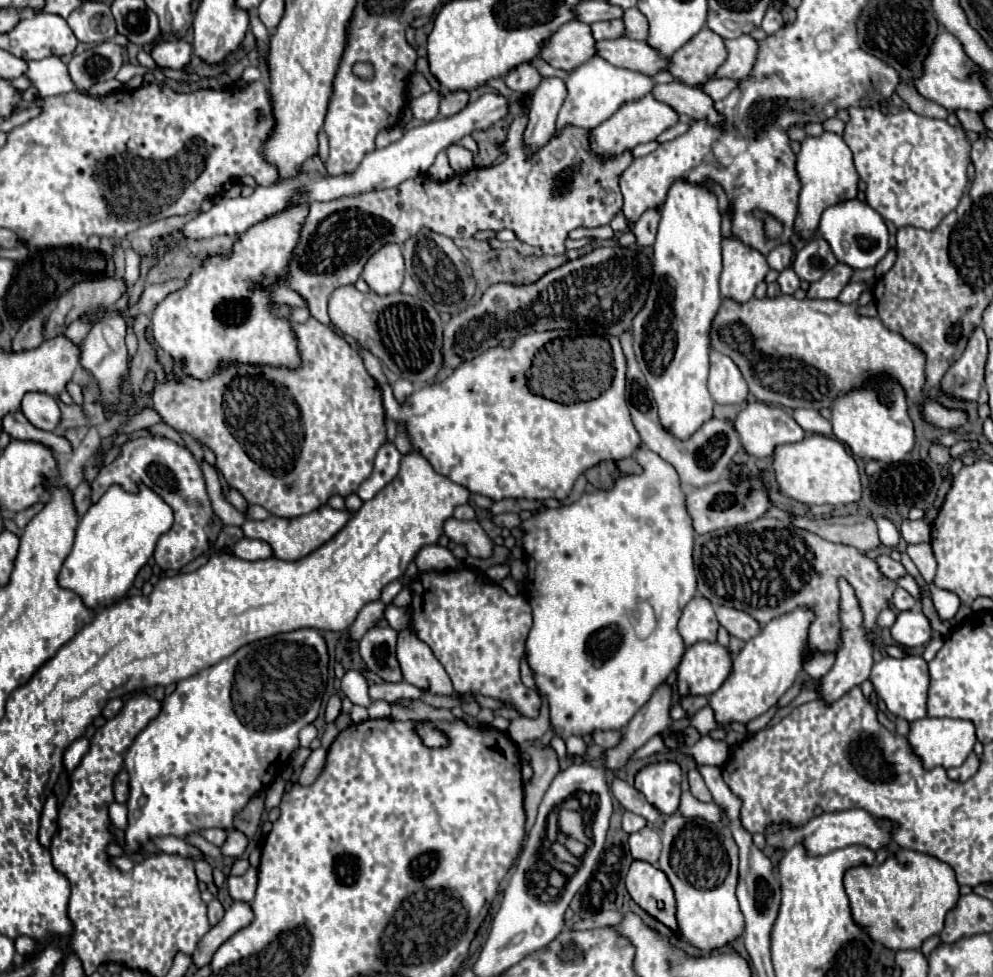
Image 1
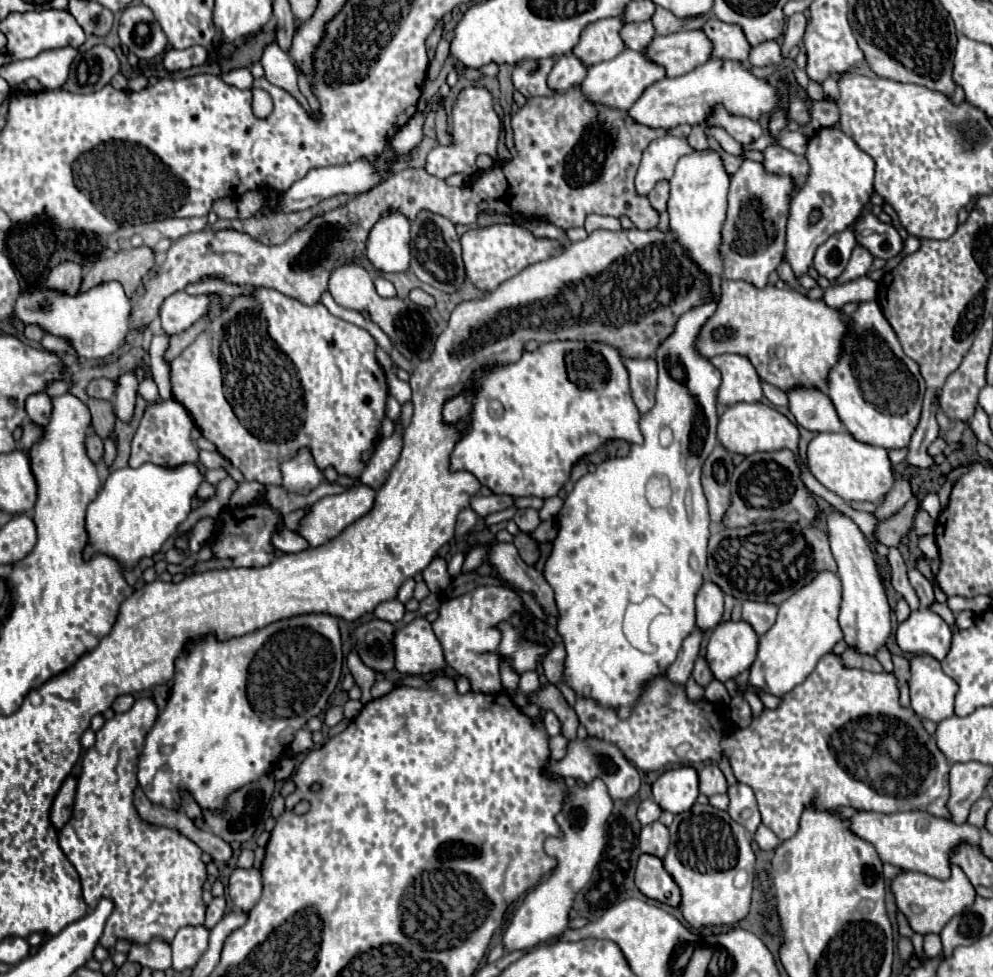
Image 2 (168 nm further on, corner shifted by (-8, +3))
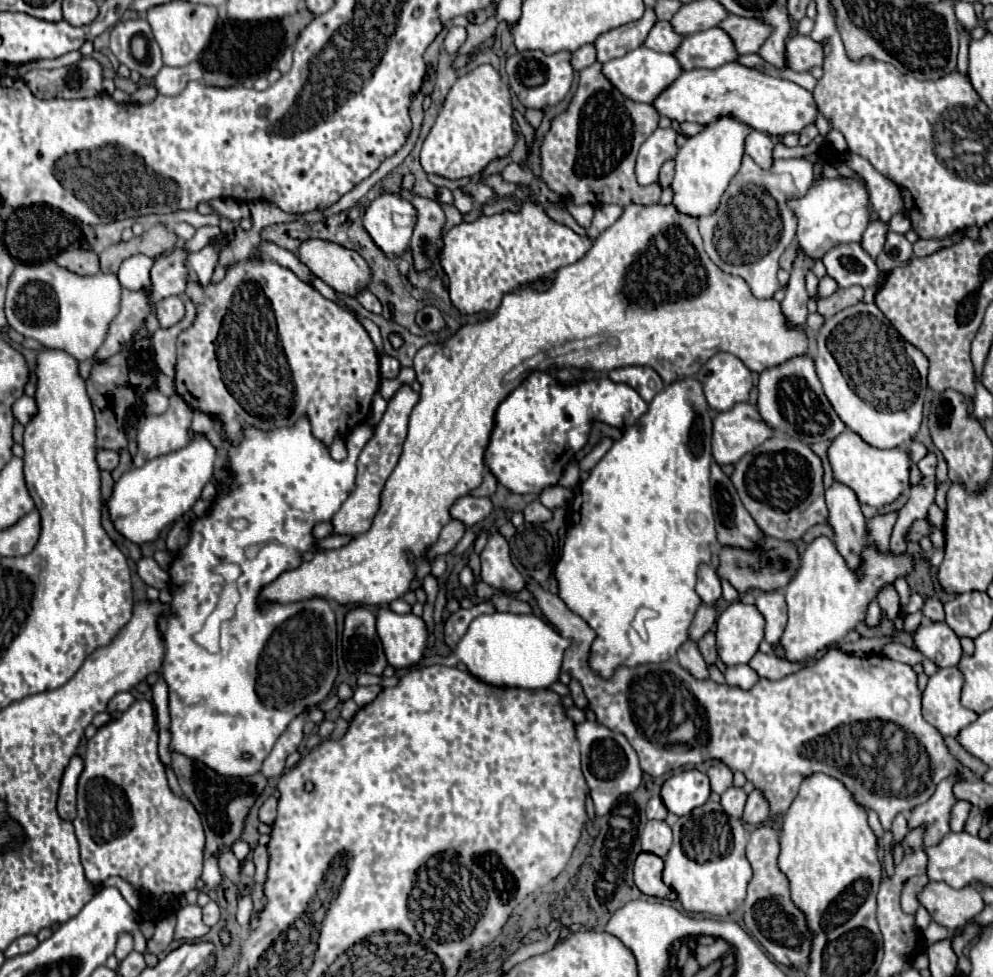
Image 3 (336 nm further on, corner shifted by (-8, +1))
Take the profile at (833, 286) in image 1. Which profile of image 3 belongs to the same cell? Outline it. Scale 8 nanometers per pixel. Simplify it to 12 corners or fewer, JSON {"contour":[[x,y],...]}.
{"contour":[[869,223],[861,245],[871,259],[881,253],[887,225]]}

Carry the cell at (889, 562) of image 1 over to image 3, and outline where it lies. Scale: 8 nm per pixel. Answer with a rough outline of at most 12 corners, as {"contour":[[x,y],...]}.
{"contour":[[927,597],[923,615],[931,621],[943,621],[943,605]]}

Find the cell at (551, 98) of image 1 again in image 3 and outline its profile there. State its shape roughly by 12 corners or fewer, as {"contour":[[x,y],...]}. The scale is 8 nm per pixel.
{"contour":[[583,45],[571,55],[575,71],[595,63],[595,47]]}

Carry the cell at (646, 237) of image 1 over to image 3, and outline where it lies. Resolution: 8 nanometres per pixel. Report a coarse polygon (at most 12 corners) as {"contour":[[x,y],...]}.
{"contour":[[673,161],[661,167],[659,185],[667,189],[673,181]]}

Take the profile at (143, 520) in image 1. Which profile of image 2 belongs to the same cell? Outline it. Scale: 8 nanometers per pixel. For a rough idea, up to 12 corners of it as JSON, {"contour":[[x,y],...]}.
{"contour":[[197,463],[113,471],[85,557],[151,557],[187,519]]}

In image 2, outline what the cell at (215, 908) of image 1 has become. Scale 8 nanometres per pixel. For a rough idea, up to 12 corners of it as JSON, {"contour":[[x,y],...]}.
{"contour":[[215,897],[207,905],[205,927],[211,929],[225,913],[225,899]]}

